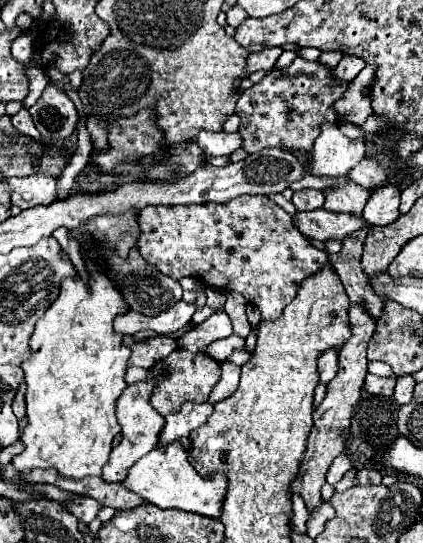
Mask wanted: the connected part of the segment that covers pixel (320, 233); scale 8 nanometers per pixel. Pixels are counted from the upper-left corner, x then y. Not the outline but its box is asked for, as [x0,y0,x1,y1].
[293,209,367,241]

